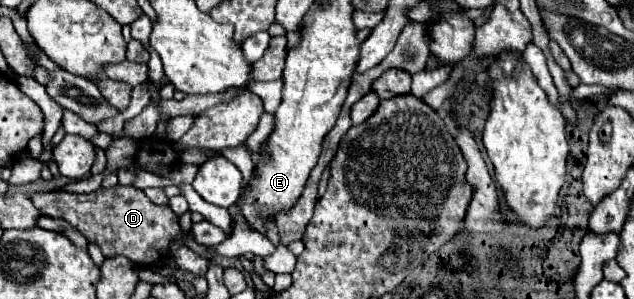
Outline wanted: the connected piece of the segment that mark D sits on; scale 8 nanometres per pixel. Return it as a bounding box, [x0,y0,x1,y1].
[31,186,193,266]

